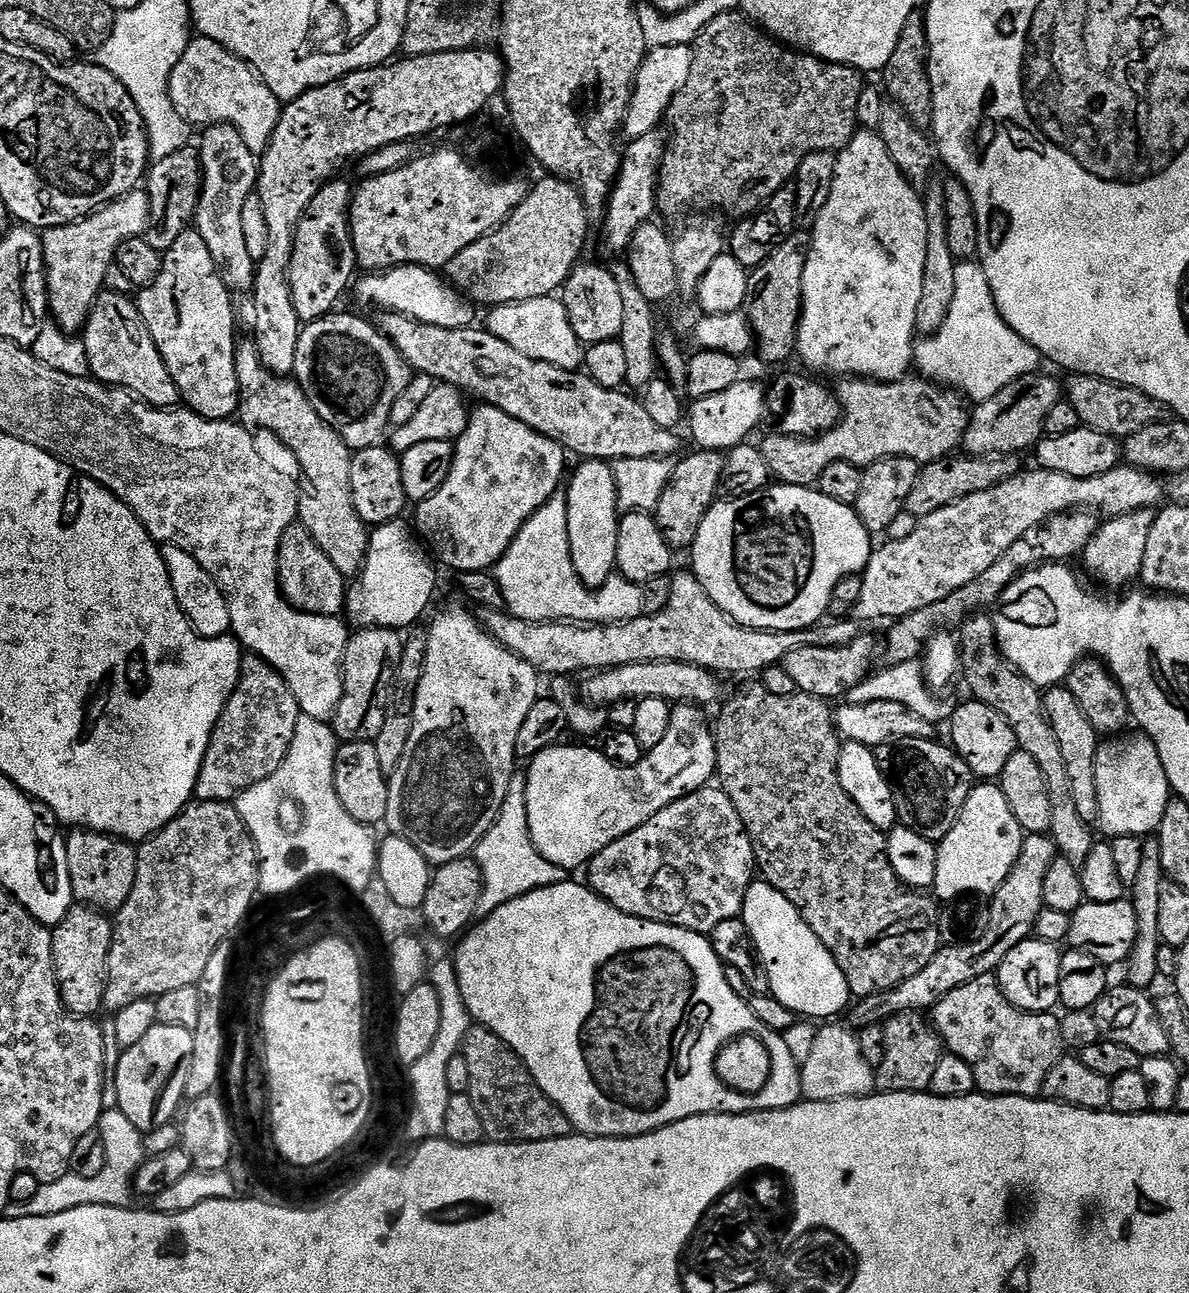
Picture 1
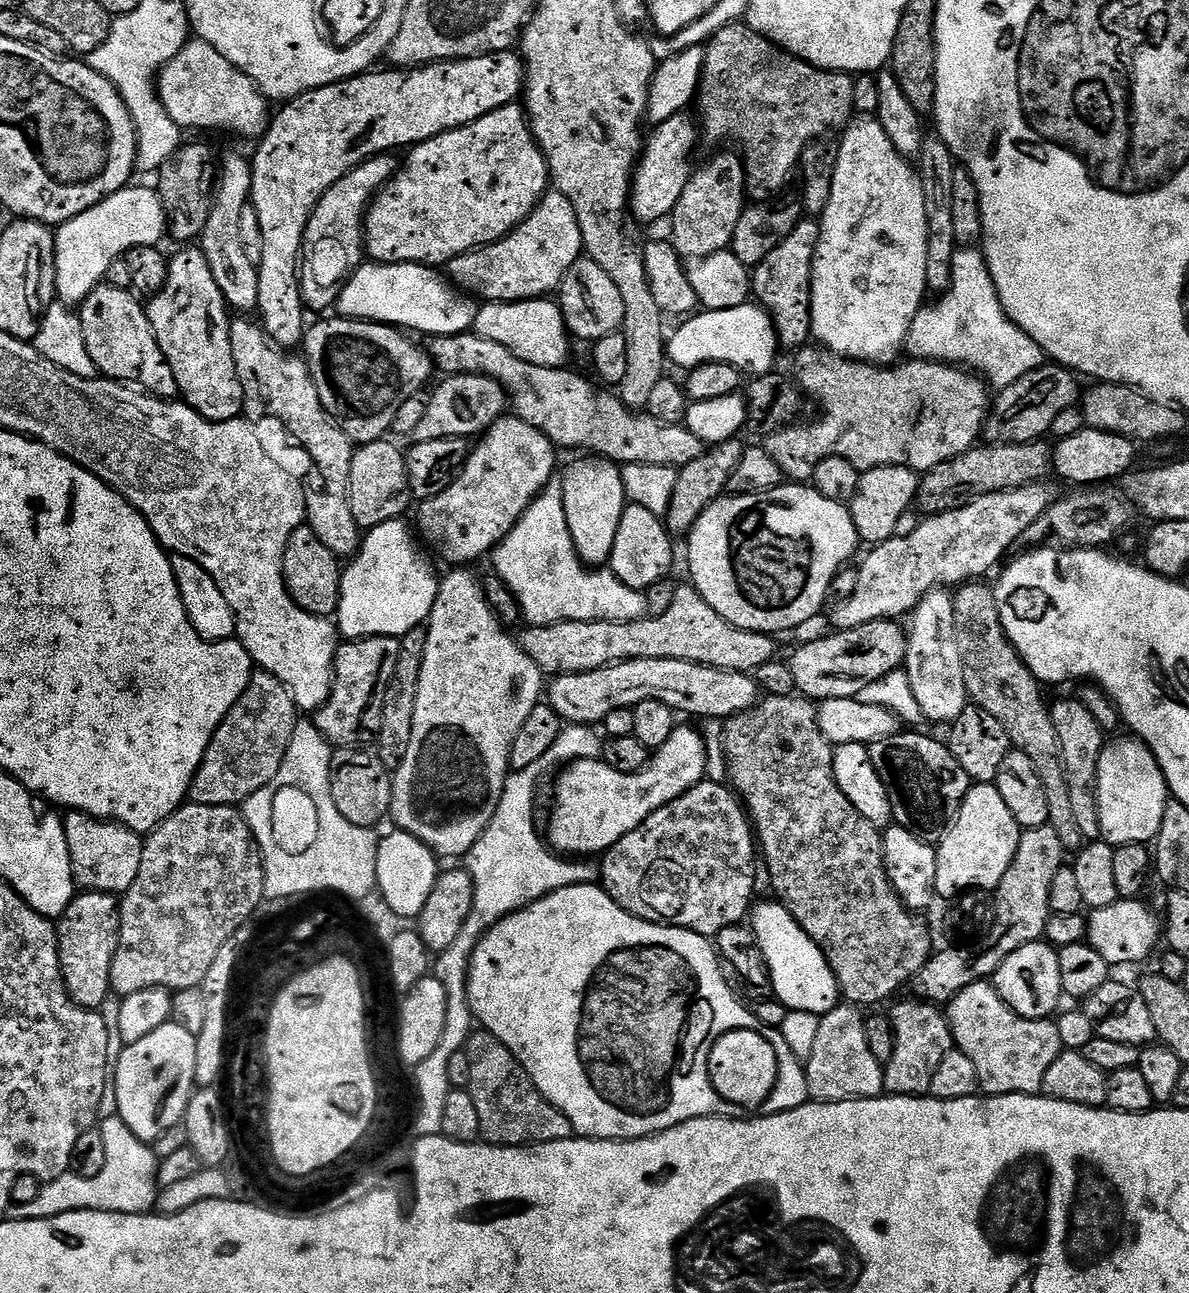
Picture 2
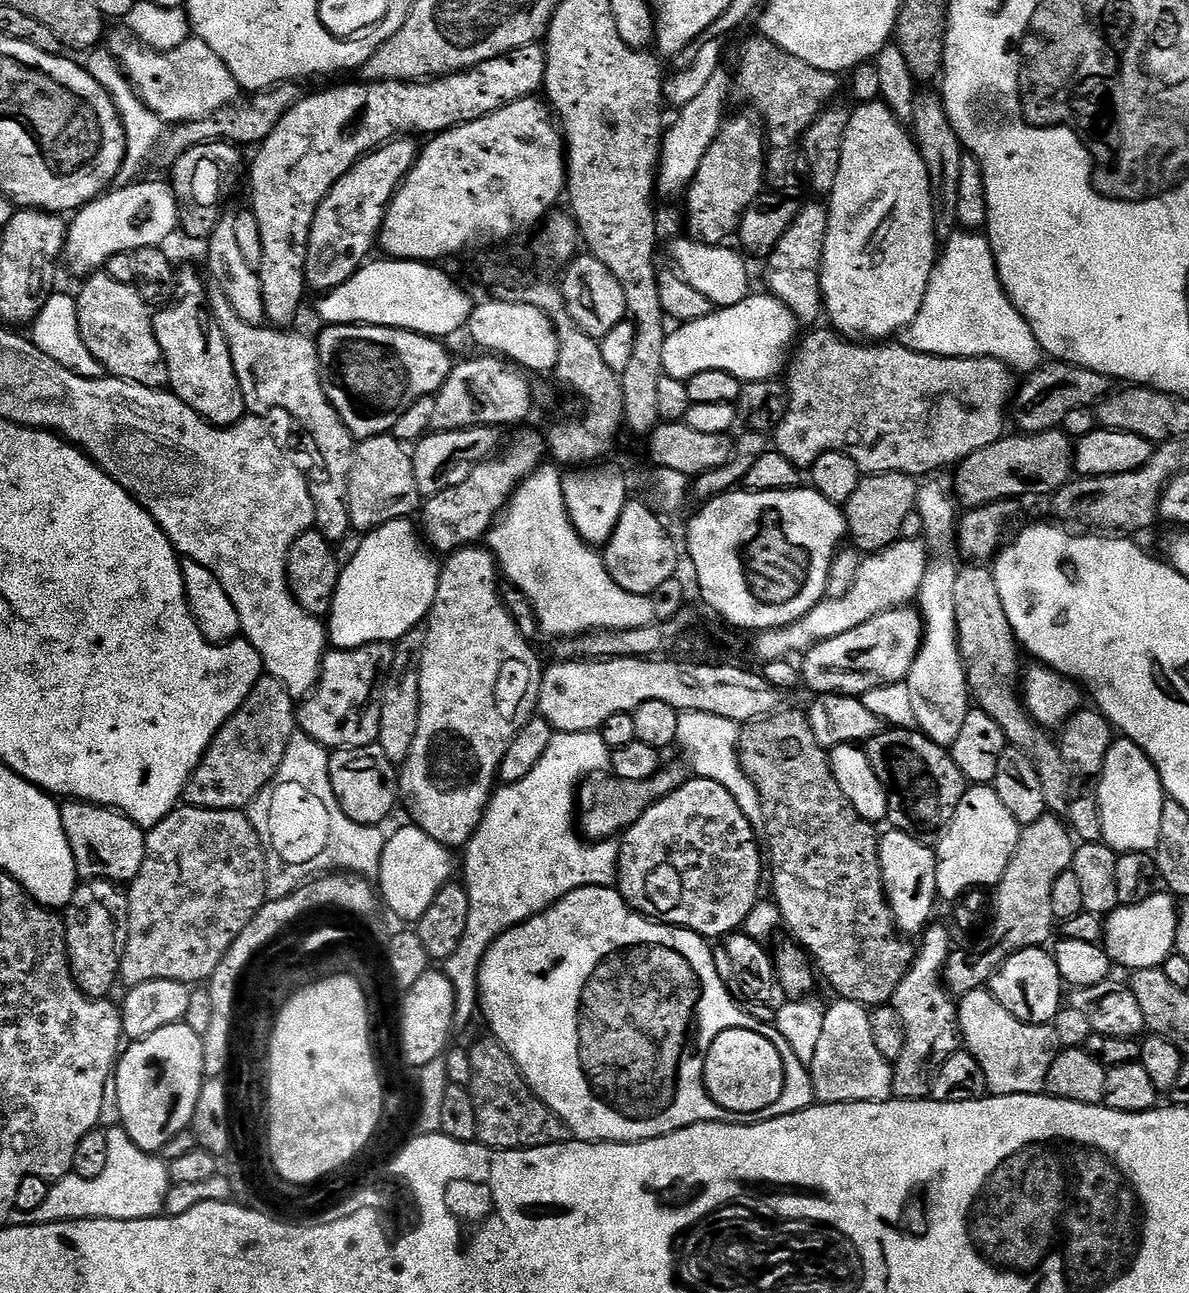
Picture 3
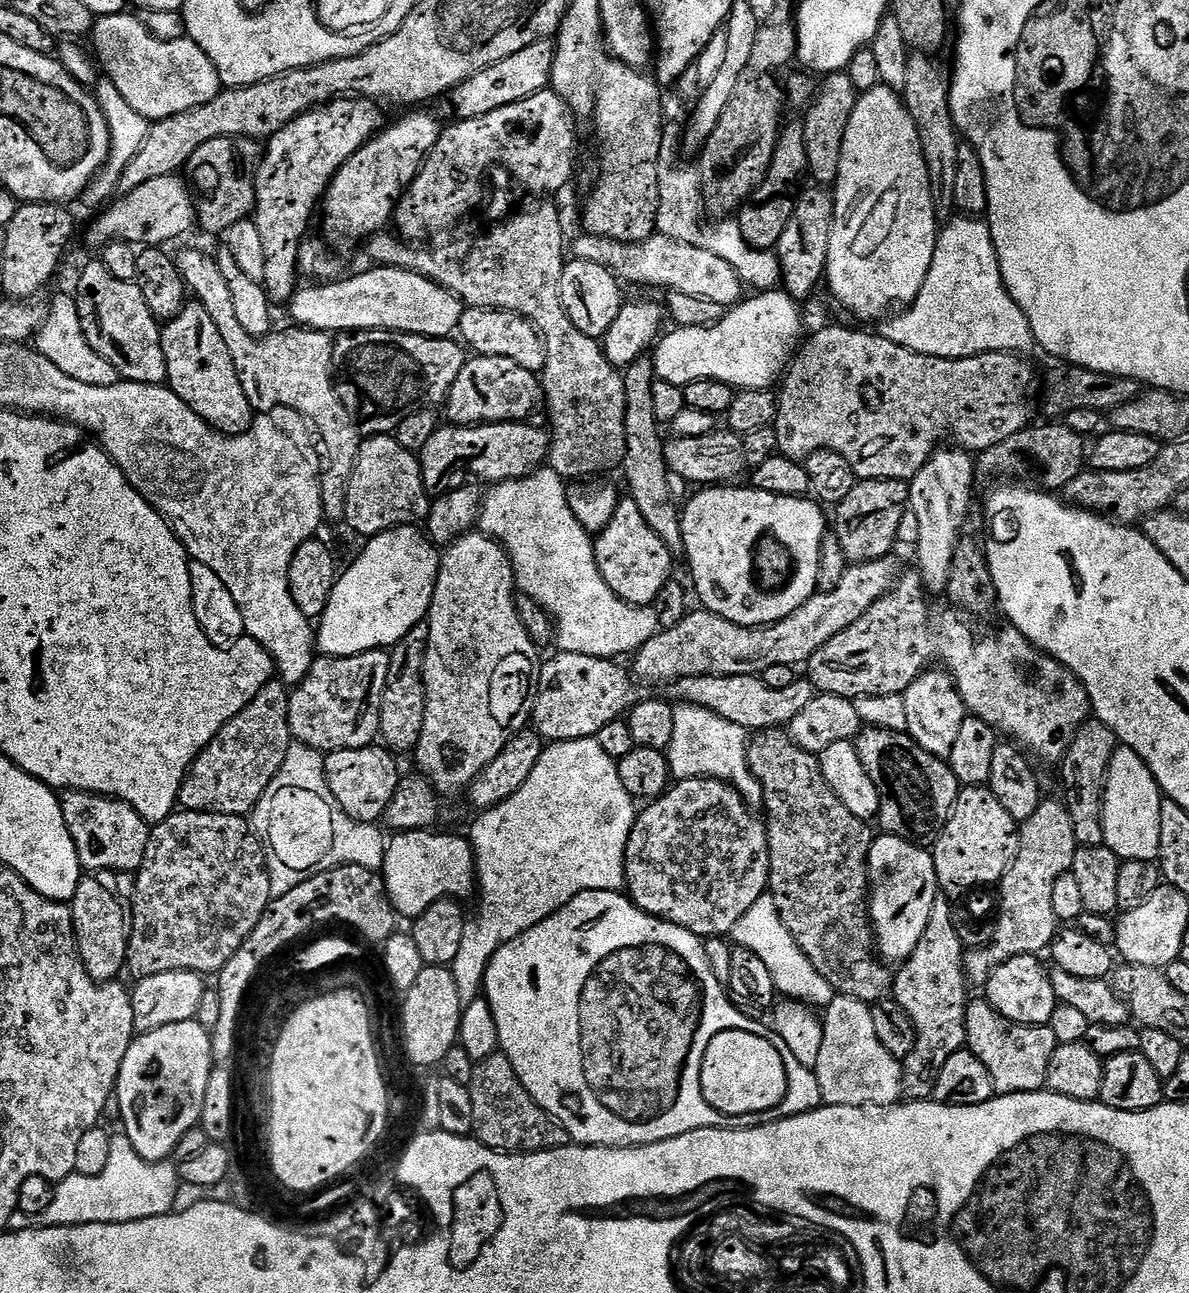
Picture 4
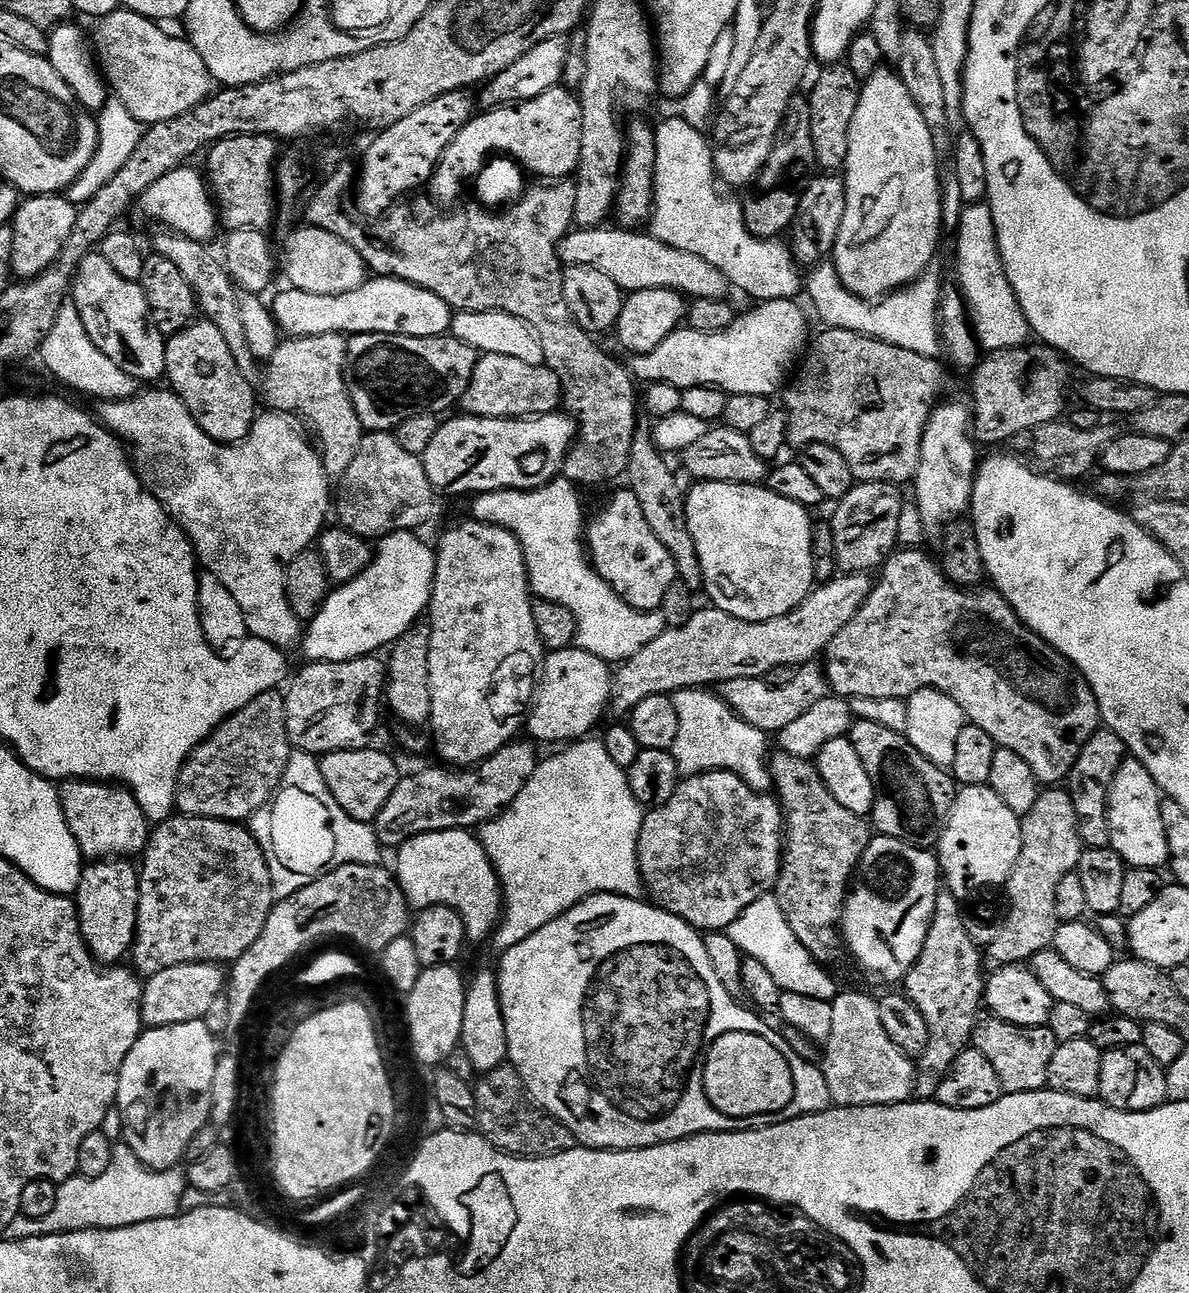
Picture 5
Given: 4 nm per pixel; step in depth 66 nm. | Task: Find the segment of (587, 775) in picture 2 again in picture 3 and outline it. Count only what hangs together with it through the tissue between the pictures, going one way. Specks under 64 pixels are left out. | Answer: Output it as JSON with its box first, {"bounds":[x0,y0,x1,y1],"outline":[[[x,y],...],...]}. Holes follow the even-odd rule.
{"bounds":[578,768,682,841],"outline":[[[676,768],[662,770],[654,778],[646,782],[626,782],[615,778],[604,778],[595,788],[592,782],[585,783],[578,792],[578,816],[584,819],[582,832],[589,841],[611,840],[619,837],[621,833],[632,827],[637,818],[645,812],[650,805],[669,796],[682,783],[682,775]]]}

